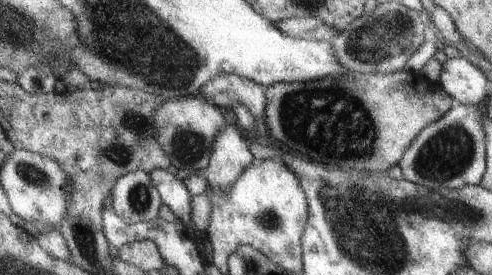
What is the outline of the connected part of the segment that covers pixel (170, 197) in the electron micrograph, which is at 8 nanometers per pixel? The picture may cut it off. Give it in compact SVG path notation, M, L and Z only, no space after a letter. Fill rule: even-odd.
M167 170L153 172L153 180L161 190L165 206L169 206L183 224L191 224L193 212L195 212L195 206L193 206L195 196L193 196L191 188L185 184L185 180L177 178L175 174L171 174Z

